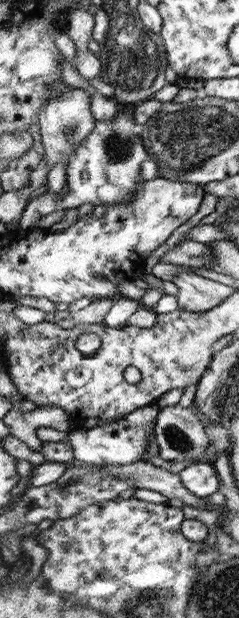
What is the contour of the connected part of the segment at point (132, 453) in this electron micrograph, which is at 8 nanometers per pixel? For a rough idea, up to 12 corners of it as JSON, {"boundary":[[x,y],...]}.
{"boundary":[[161,406],[102,427],[72,431],[77,460],[145,461]]}

